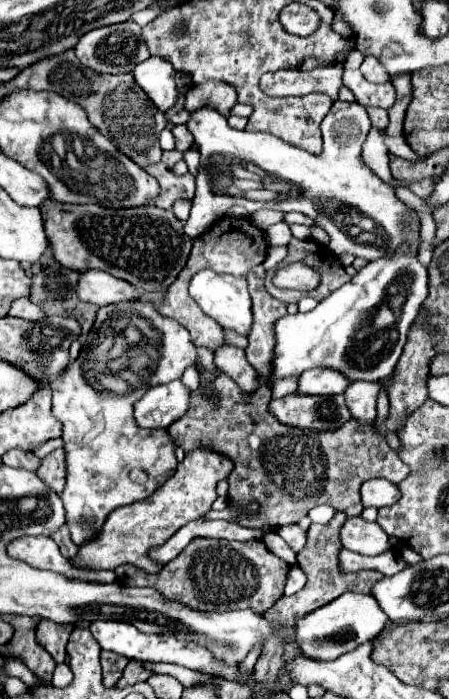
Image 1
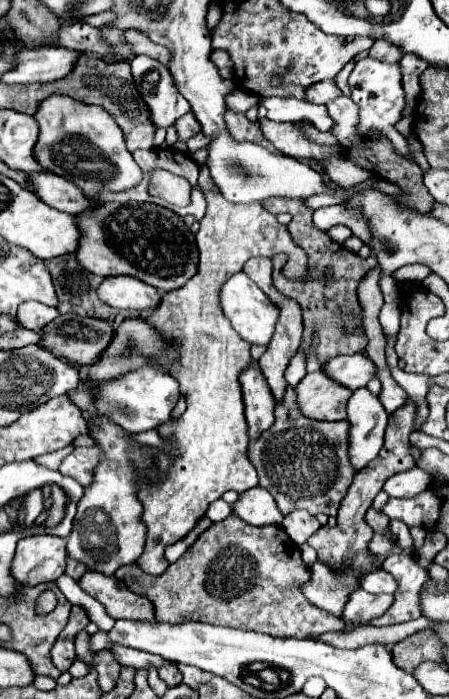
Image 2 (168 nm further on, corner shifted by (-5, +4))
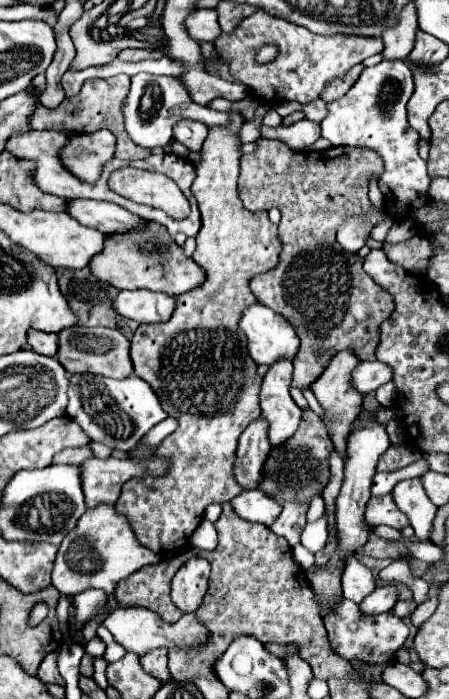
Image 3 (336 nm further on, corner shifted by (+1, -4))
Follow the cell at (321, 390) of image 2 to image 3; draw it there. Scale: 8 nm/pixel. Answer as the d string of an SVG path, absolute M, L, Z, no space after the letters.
M349 350L339 352L337 356L331 358L329 366L327 366L325 372L317 378L317 382L313 382L313 386L309 386L311 392L315 394L317 402L321 404L323 412L325 412L323 424L325 424L325 428L327 428L327 432L329 432L333 444L335 444L335 450L337 450L341 456L345 456L345 438L347 438L347 434L351 432L351 424L353 424L355 418L357 418L357 412L359 412L359 408L361 408L361 398L363 398L363 396L351 386L351 378L349 378L349 374L351 374L349 370L353 370L357 362L359 362L359 360L357 360Z

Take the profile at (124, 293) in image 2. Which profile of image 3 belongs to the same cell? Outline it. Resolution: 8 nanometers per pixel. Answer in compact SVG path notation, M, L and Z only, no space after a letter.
M121 290L113 300L117 314L135 322L165 322L171 318L175 300L161 292L149 290Z

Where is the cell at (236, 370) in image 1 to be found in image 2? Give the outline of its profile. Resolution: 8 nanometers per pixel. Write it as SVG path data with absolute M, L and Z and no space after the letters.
M253 362L253 366L247 368L239 380L243 386L243 402L245 402L249 438L257 440L275 422L275 416L273 416L275 400L273 400L273 394L269 390L257 362Z

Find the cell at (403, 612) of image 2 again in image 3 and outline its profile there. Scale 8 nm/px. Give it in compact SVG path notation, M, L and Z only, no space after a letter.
M343 594L337 604L337 610L333 610L333 614L329 614L329 618L325 620L325 628L329 632L329 642L337 654L341 654L351 662L357 660L367 664L381 664L391 660L409 636L409 626L401 618L397 618L391 610L379 616L365 616L357 612L357 604L347 600Z

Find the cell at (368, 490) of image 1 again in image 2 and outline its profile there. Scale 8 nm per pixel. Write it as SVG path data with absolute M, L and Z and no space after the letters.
M411 468L407 472L399 472L391 476L383 490L393 498L413 498L421 492L425 492L431 486L431 476L423 468Z

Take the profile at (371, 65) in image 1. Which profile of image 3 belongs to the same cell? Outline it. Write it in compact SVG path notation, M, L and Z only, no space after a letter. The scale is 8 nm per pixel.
M413 2L403 8L399 14L399 24L393 28L387 28L381 34L383 40L383 60L403 60L413 48L415 42L415 32L417 32L417 12Z

